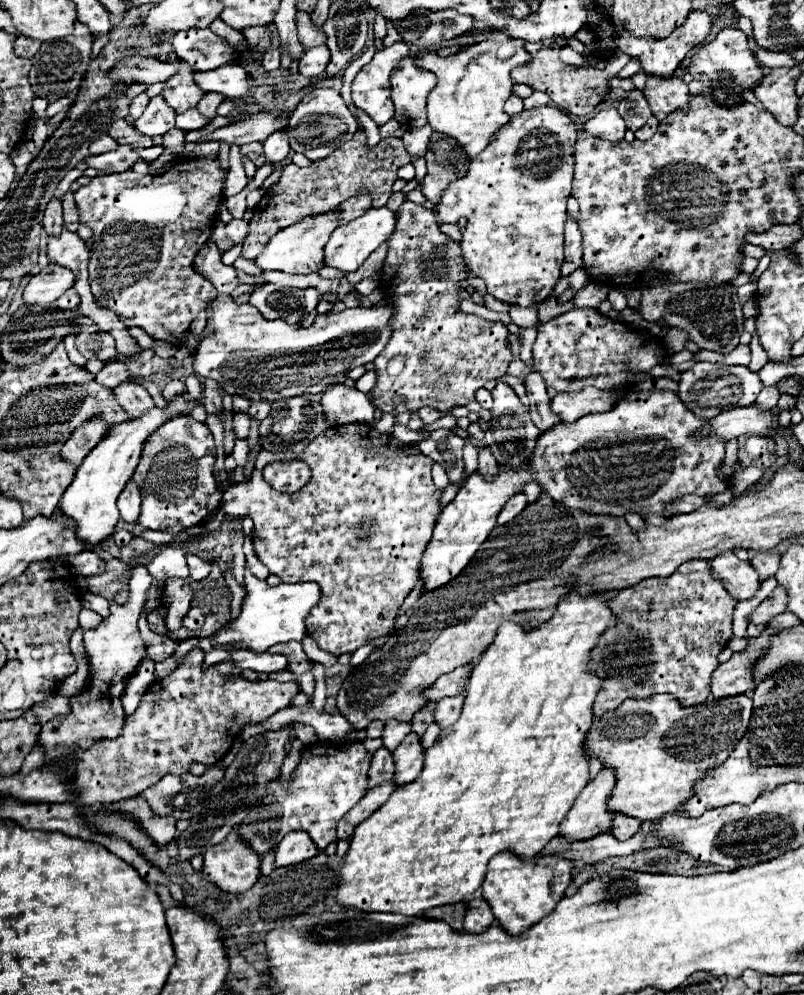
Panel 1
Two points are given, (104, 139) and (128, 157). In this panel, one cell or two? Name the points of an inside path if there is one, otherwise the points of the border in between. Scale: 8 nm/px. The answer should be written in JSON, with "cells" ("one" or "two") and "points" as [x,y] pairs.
{"cells":"two","points":[[90,155],[101,155],[103,152],[110,152],[116,150],[120,145]]}

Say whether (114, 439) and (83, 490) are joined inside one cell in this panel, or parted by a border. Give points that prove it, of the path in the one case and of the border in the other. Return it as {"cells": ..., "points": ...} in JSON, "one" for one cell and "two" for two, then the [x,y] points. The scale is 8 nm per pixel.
{"cells":"one","points":[[105,467]]}

